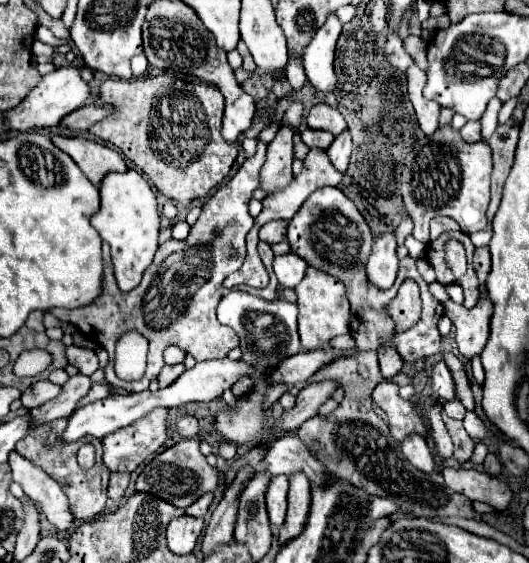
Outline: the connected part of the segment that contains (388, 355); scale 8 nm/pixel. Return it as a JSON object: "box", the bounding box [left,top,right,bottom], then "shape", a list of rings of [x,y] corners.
{"box":[377,344,403,378],"shape":[[[391,344],[381,346],[377,352],[379,352],[379,368],[381,368],[383,378],[393,378],[395,374],[401,372],[403,360],[401,360],[401,356],[397,354],[397,350]]]}

